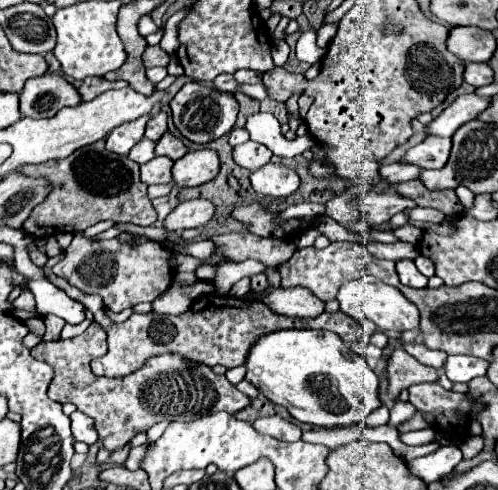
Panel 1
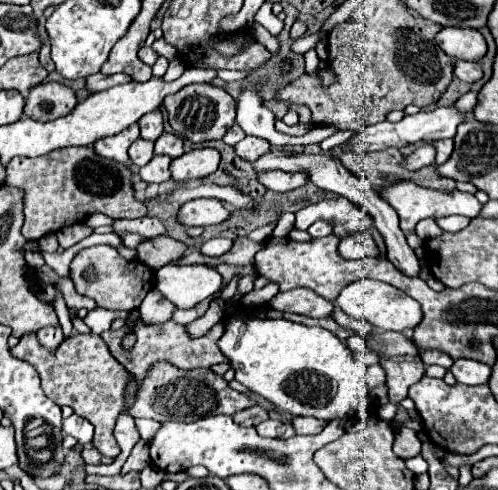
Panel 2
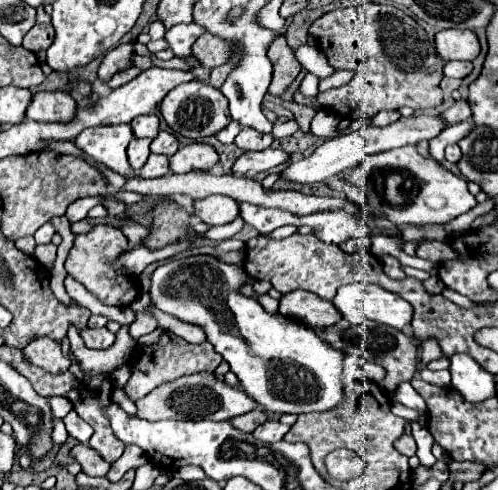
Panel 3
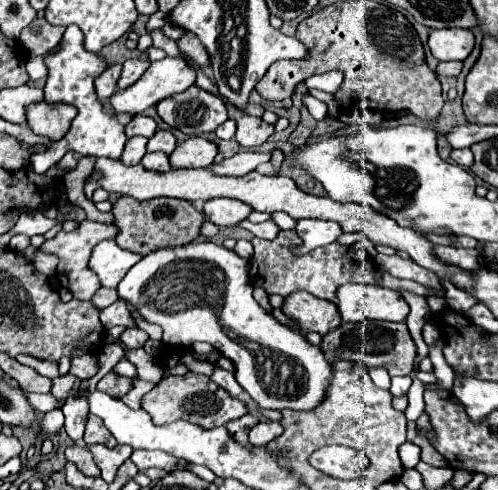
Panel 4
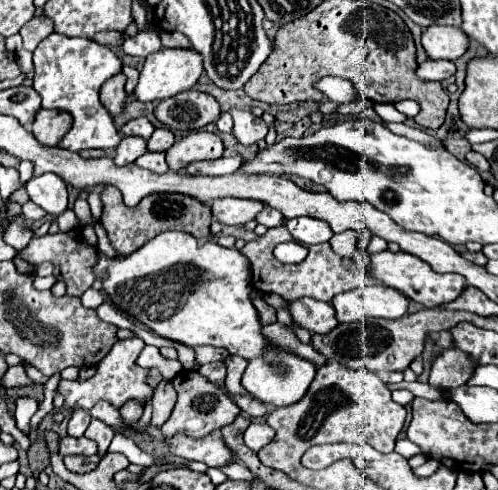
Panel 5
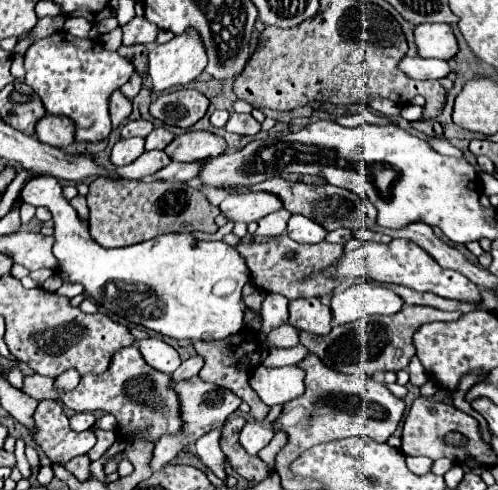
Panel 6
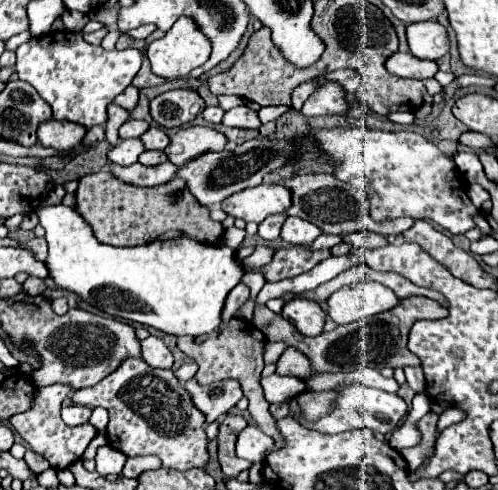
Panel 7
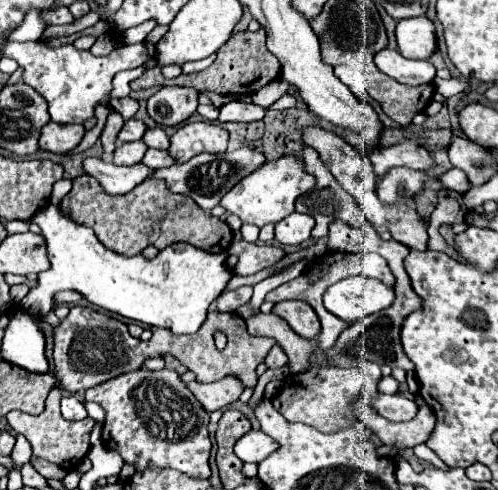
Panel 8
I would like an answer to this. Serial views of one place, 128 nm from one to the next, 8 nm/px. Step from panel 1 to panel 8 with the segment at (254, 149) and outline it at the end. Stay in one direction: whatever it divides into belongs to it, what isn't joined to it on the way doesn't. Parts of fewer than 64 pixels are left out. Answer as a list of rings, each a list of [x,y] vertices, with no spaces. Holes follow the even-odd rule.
[[[234,100],[220,108],[220,122],[256,122],[262,120],[266,110],[262,106],[256,106],[252,102]]]

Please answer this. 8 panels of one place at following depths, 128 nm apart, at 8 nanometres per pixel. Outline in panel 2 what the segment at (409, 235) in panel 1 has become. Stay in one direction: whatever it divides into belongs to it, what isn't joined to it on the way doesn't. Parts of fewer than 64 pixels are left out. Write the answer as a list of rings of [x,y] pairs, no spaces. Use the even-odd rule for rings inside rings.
[[[414,182],[386,184],[380,190],[380,196],[384,196],[384,200],[388,200],[388,204],[392,204],[392,208],[398,212],[400,228],[404,230],[404,234],[414,232],[416,224],[422,218],[442,218],[442,216],[452,216],[452,214],[460,214],[460,216],[466,216],[466,218],[476,218],[478,212],[482,210],[482,204],[476,200],[474,194],[464,194],[464,192],[458,192],[458,190],[454,190],[452,194],[446,194],[446,192],[416,186]]]

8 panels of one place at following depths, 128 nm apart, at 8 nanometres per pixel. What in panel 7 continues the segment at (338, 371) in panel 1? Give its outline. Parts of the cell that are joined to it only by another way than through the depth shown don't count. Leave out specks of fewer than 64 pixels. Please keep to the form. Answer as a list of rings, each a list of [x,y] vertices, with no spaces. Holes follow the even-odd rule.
[[[64,204],[50,206],[50,208],[42,208],[38,216],[40,216],[40,226],[44,226],[46,230],[46,240],[48,240],[46,266],[50,278],[58,286],[62,286],[64,290],[72,290],[84,302],[94,304],[102,312],[144,326],[152,326],[172,336],[204,336],[218,330],[222,324],[222,310],[226,296],[244,276],[244,266],[242,262],[238,262],[236,250],[228,248],[226,244],[202,244],[188,236],[182,236],[172,240],[154,240],[144,246],[116,248],[116,246],[100,244],[92,236],[92,228],[88,226],[88,222],[74,208],[68,208]],[[280,374],[260,378],[260,386],[264,390],[264,398],[270,404],[288,402],[288,400],[296,398],[298,394],[306,392],[306,384],[302,380],[292,378],[292,376],[280,376]]]

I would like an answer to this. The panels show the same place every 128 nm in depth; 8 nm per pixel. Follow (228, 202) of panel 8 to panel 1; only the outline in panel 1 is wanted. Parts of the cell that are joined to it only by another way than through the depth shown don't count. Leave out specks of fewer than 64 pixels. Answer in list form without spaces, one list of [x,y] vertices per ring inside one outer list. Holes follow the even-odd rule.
[[[186,200],[178,204],[164,220],[164,228],[168,232],[182,232],[186,228],[202,228],[212,216],[216,208],[208,200]]]

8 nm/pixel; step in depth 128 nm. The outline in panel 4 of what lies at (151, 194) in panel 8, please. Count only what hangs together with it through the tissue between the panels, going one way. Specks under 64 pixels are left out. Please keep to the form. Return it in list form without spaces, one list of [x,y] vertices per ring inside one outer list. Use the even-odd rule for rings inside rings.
[[[120,198],[114,204],[114,218],[116,226],[120,228],[120,236],[116,236],[116,244],[138,252],[142,256],[158,250],[158,248],[176,248],[188,242],[194,242],[200,236],[200,226],[204,220],[204,214],[194,210],[194,206],[186,200],[178,198],[154,198],[154,200],[134,200],[134,198]]]

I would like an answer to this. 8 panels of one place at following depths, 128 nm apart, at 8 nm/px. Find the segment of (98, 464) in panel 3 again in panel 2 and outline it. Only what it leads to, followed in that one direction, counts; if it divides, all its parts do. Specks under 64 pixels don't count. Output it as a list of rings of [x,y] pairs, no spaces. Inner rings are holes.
[[[86,446],[86,448],[84,448],[82,458],[84,458],[86,464],[110,464],[114,461],[113,458],[102,456],[102,454],[100,454],[96,448],[92,448],[92,446]]]

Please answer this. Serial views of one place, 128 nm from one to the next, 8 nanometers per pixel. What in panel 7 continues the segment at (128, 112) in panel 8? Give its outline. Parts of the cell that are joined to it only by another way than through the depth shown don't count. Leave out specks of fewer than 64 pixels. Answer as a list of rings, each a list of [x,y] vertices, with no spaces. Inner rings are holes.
[[[128,86],[120,96],[116,96],[114,102],[120,104],[122,108],[126,108],[126,110],[132,110],[136,106],[136,102],[138,102],[138,88],[136,86]]]

